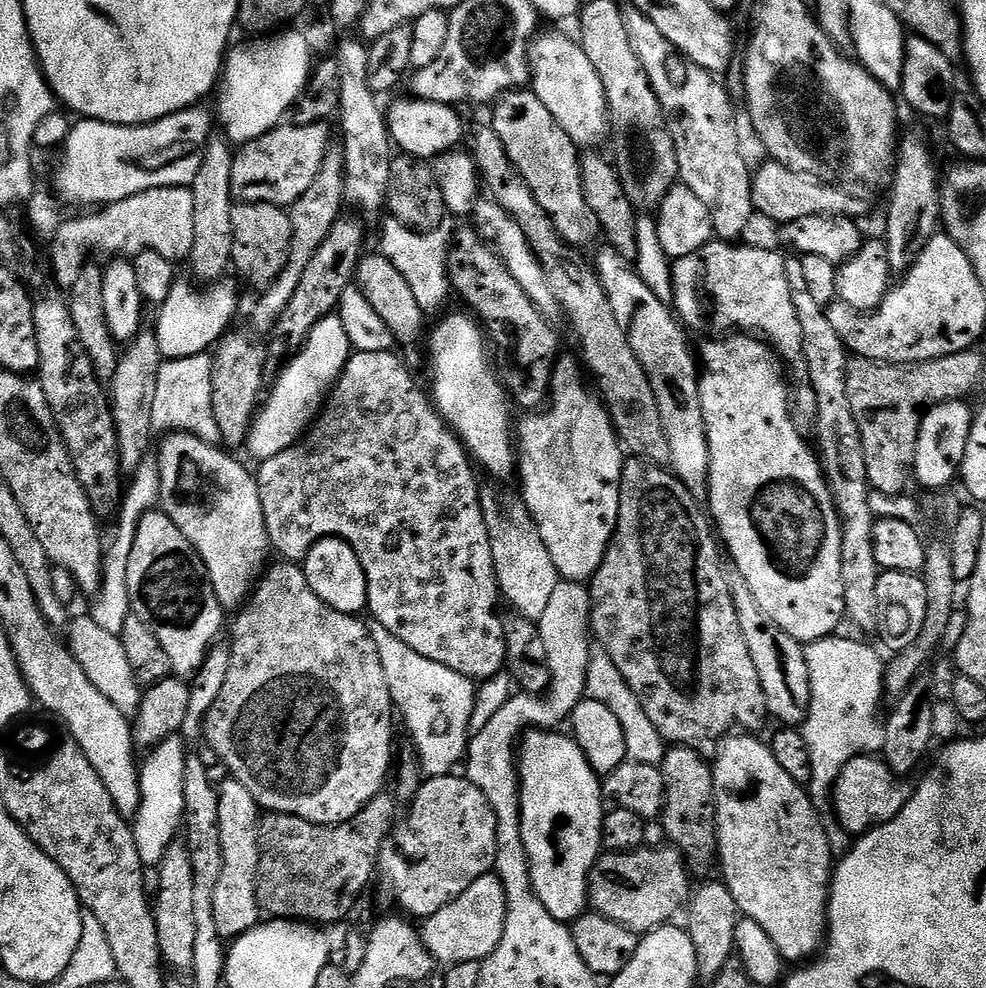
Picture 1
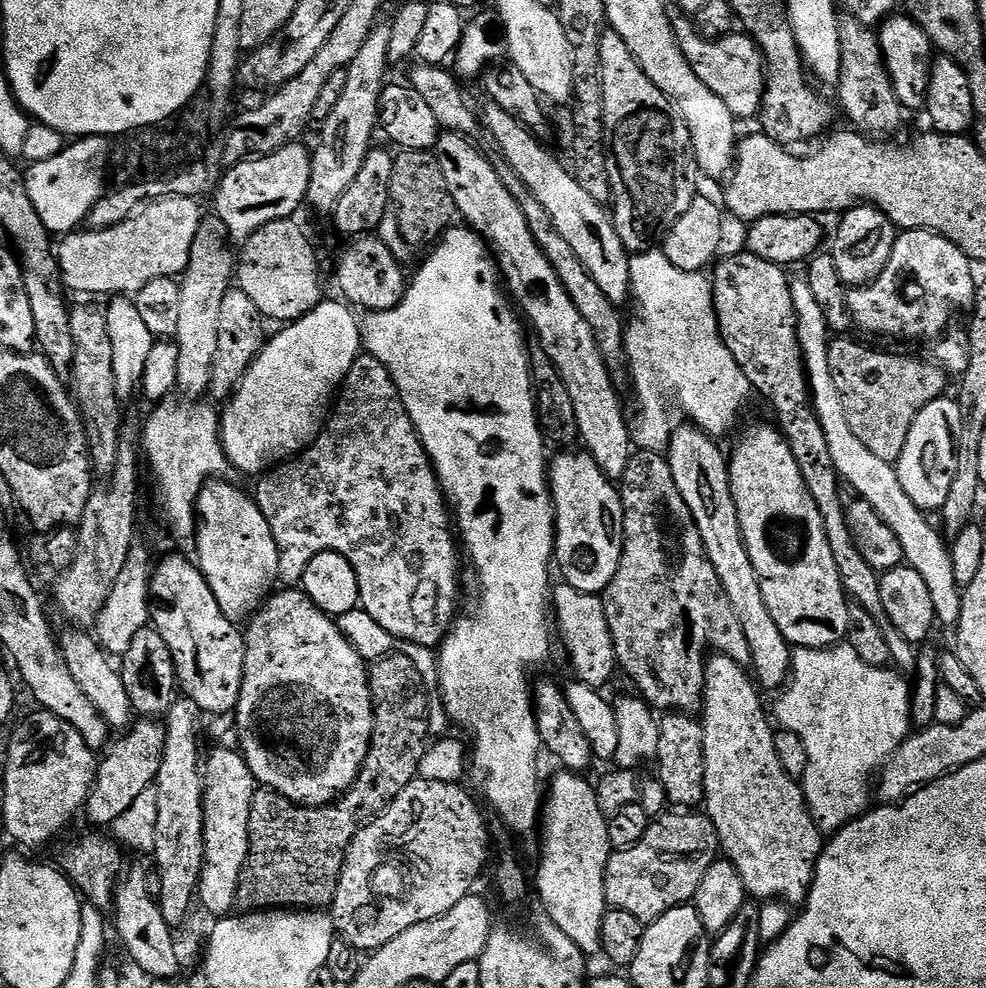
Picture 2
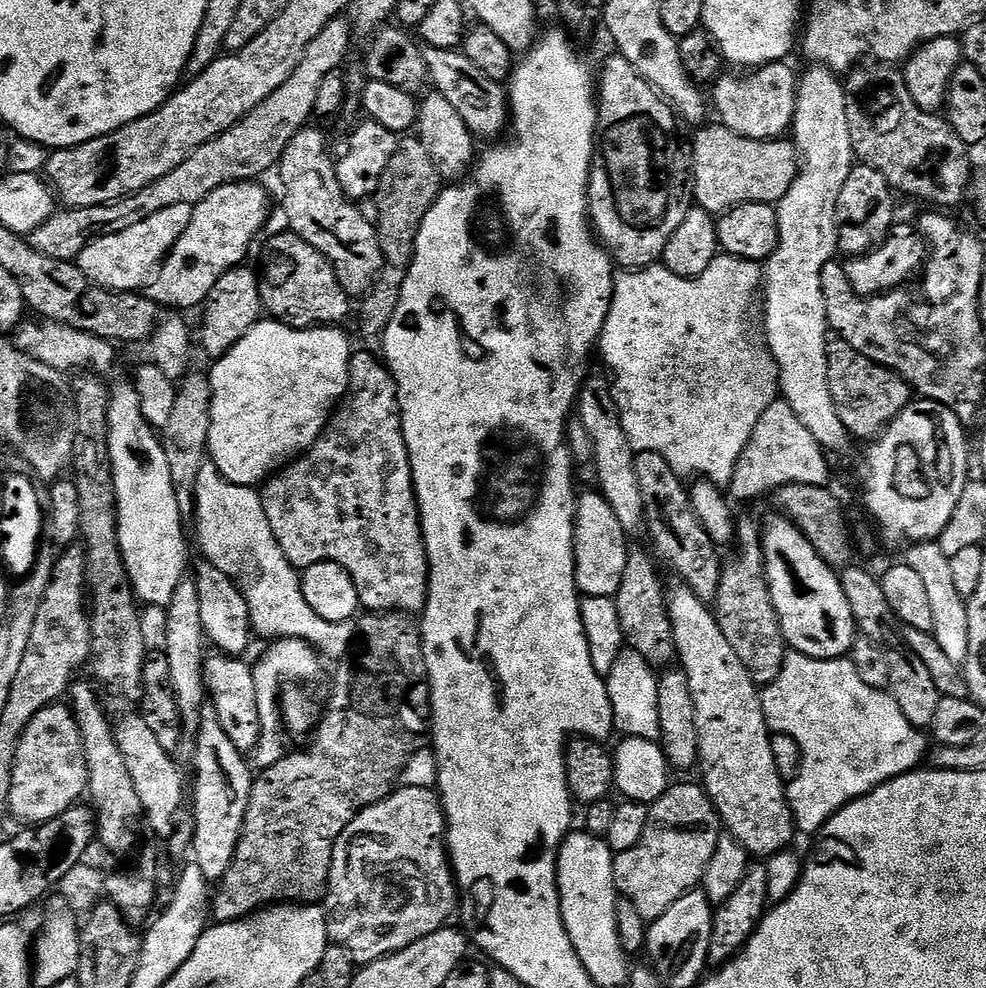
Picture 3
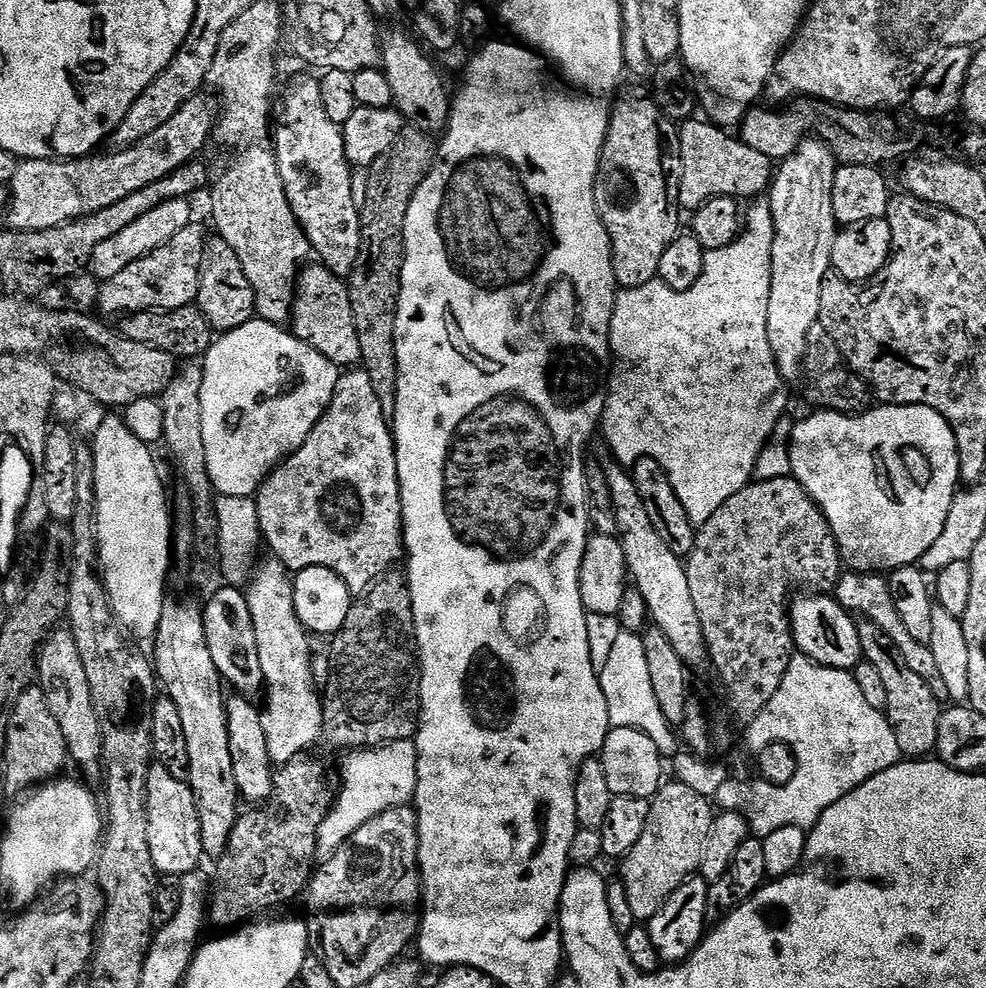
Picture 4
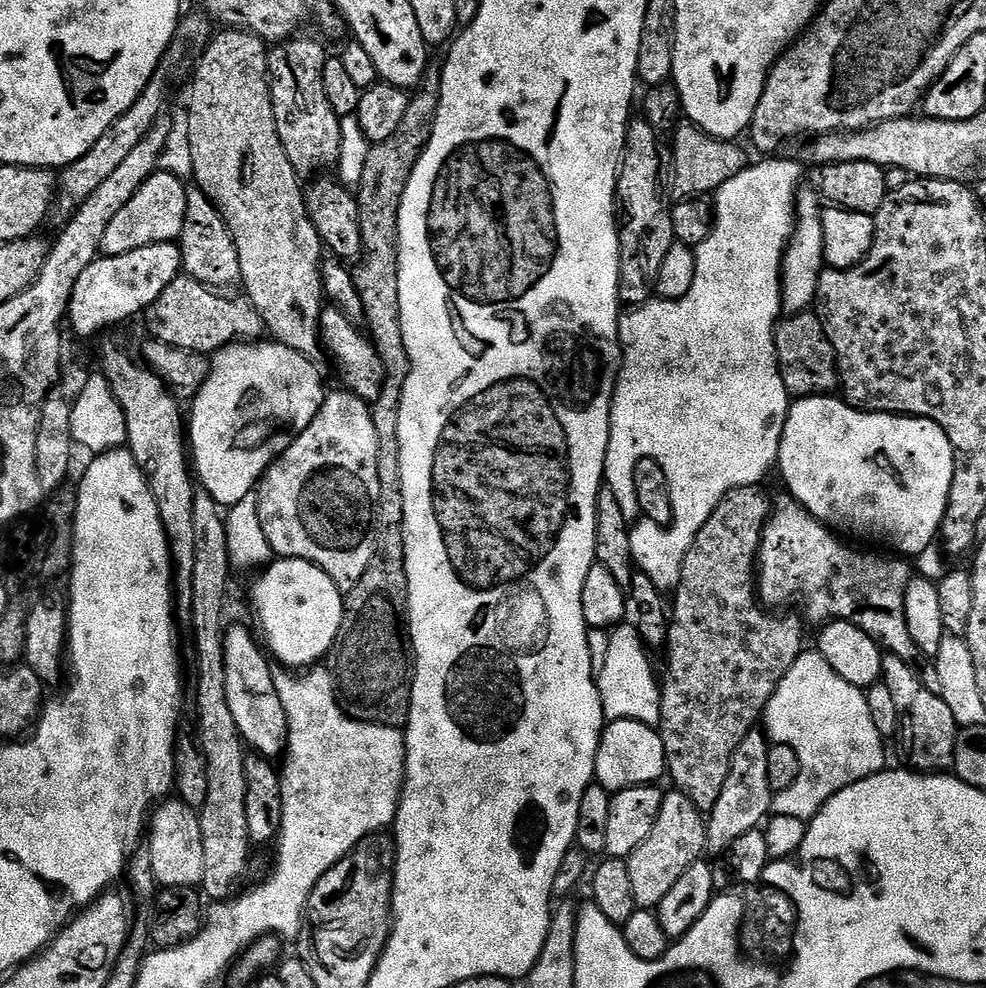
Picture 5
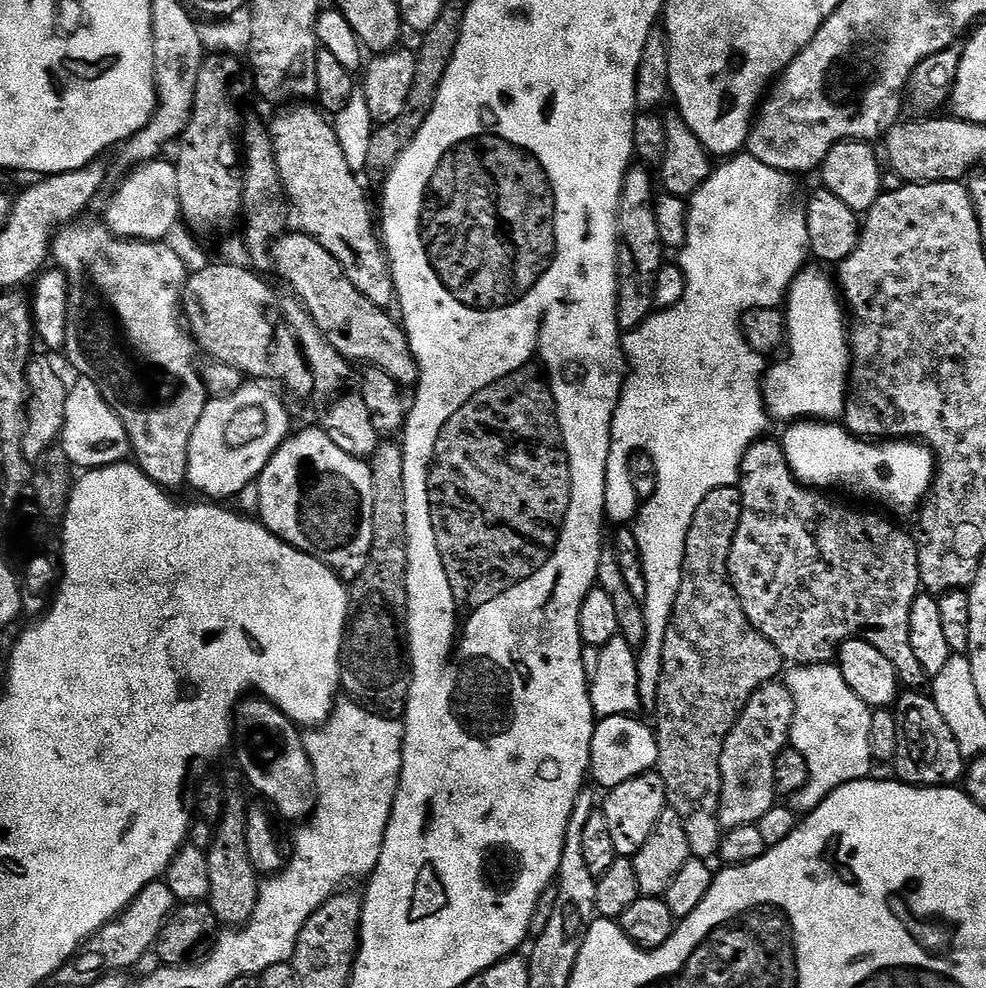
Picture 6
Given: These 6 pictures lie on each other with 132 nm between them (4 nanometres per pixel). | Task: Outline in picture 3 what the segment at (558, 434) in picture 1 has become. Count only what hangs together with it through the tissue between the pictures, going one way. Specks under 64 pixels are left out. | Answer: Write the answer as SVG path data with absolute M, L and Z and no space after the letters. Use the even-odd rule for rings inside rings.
M584 490L579 493L576 502L576 525L574 526L574 558L576 559L576 586L584 596L615 597L622 586L622 574L626 570L626 562L630 555L628 548L629 533L624 531L622 522L610 510L610 502L601 496L599 491Z

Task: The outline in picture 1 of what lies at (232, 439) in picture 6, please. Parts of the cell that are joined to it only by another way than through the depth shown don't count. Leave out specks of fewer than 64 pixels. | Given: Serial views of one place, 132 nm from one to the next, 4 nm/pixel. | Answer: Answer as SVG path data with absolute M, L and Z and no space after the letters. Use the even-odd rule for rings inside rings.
M333 314L322 318L314 330L310 330L310 336L305 344L300 347L299 352L283 365L280 377L276 380L276 385L267 393L262 407L257 411L252 422L252 428L248 432L248 442L246 452L256 459L256 462L263 462L282 454L290 446L299 444L302 437L307 433L310 425L315 421L319 411L324 407L325 399L332 391L332 385L340 379L344 372L344 367L348 357L352 355L354 349L350 338L346 338L346 328L342 326L339 315Z

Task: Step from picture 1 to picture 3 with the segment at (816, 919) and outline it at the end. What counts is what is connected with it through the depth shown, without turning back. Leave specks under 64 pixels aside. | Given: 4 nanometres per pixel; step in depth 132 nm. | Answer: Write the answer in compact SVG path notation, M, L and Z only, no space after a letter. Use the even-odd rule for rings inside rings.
M679 586L680 588L676 588L667 593L666 603L668 605L668 617L670 618L670 622L672 623L672 637L674 638L674 642L676 643L676 656L678 657L679 667L683 668L684 673L686 674L686 678L690 682L690 694L694 698L694 714L697 715L697 732L698 732L698 771L700 770L699 779L702 781L702 787L705 792L708 793L708 797L712 799L712 805L716 807L716 815L720 818L720 823L726 829L727 835L733 836L739 844L744 845L744 848L747 850L749 854L756 858L767 858L773 856L776 852L785 851L789 847L788 844L792 840L792 835L797 835L798 829L795 824L792 822L792 811L790 810L790 806L788 805L788 793L786 791L786 781L780 777L778 774L778 766L774 766L774 754L770 754L770 742L772 741L772 736L770 735L770 729L768 727L768 723L764 720L764 711L762 710L762 702L760 701L760 697L762 695L761 689L758 687L755 680L753 680L752 675L748 673L746 670L746 666L742 666L742 658L738 658L738 654L734 654L734 646L730 646L730 642L726 642L726 634L722 634L722 630L718 626L718 622L716 621L716 613L713 611L711 607L705 601L702 601L698 598L696 594L686 586Z

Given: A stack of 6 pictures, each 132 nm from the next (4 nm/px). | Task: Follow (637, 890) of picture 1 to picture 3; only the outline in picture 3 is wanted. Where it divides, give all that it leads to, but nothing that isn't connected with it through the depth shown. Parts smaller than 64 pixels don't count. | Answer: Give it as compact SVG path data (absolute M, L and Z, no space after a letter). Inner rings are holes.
M673 783L662 794L662 798L658 798L650 805L648 809L648 821L646 822L646 830L642 833L642 842L638 842L638 846L633 846L625 852L615 853L614 856L614 882L616 883L616 891L623 899L630 902L630 906L634 906L634 910L638 910L638 914L642 914L642 918L646 922L651 922L662 918L662 914L666 914L666 910L670 910L670 906L674 906L674 902L678 902L678 898L685 896L687 892L699 889L701 887L704 875L706 874L706 866L710 866L710 858L714 858L714 850L718 846L722 835L722 825L719 816L716 815L716 807L712 805L712 799L708 797L708 793L704 791L699 783L696 784L676 784Z

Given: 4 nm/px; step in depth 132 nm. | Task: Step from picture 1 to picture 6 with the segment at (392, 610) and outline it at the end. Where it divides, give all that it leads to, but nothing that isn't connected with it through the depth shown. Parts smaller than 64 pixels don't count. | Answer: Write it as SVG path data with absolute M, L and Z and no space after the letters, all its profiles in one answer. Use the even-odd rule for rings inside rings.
M304 428L297 436L296 433L289 435L262 470L258 498L258 519L279 540L320 560L345 582L351 582L362 574L374 542L374 482L368 460L360 460L346 454L346 450L338 450L323 428Z

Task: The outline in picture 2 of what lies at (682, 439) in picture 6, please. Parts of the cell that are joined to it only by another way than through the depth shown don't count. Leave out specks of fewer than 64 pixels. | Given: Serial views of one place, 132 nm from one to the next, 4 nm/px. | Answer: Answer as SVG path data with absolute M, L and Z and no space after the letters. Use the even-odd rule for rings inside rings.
M653 250L650 252L637 252L630 259L630 282L632 283L631 303L636 303L636 317L631 321L627 321L624 329L624 350L626 353L626 364L630 369L631 387L636 387L636 400L640 403L640 417L634 420L634 444L637 449L645 452L663 453L668 447L668 443L672 441L672 433L674 431L674 423L672 424L672 416L668 413L668 396L676 399L676 404L689 416L691 423L695 427L701 428L703 432L708 433L713 438L721 438L732 428L732 423L740 416L740 411L744 408L744 403L750 397L750 385L746 374L742 374L742 366L738 366L738 362L734 360L734 354L730 354L730 350L726 346L726 342L720 333L720 324L716 320L716 307L712 301L712 281L703 271L687 272L680 270L670 262L663 251Z

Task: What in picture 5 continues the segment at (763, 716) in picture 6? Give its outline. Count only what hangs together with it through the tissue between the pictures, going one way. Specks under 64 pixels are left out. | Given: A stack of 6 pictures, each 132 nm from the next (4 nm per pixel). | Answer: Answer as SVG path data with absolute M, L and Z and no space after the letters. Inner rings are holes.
M753 730L742 738L742 746L734 750L730 758L730 774L726 778L726 786L722 786L722 794L718 794L718 802L714 802L711 812L707 813L708 826L707 851L713 857L721 856L737 838L742 838L750 830L760 828L769 819L774 795L770 786L770 778L766 778L766 754L770 741L763 731Z

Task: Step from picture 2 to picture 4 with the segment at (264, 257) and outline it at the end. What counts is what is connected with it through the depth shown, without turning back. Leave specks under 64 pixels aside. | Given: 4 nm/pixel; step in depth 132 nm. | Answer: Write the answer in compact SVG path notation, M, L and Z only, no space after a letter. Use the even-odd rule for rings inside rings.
M312 263L301 268L300 275L296 277L290 331L302 342L314 346L318 354L330 358L337 368L351 369L361 363L362 346L358 342L358 326L354 322L347 283L323 264Z

